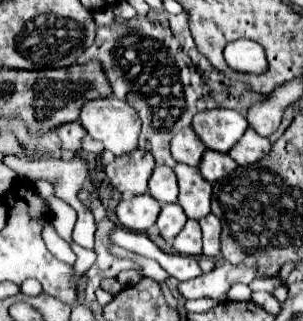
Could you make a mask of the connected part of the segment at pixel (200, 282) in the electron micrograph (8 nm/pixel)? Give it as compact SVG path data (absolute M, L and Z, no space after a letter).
M247 256L247 260L243 264L233 266L229 262L223 262L209 274L203 274L195 280L179 282L177 290L187 300L209 298L215 302L225 302L227 292L233 284L237 284L237 282L249 284L253 280L253 276L255 276L255 258Z

